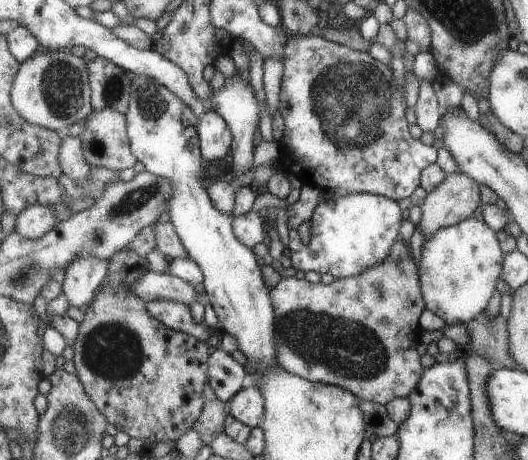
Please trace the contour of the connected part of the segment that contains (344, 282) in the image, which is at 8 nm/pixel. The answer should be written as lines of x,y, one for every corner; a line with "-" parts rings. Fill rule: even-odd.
399,239
396,242
396,246
392,250
392,254
388,257
388,260
384,264
378,264
376,268
370,268
368,272
364,272
360,276
344,277
337,279
330,285
324,285
322,283
312,284
308,280
302,280
290,276
288,278
282,278
280,283
271,290
271,298
276,312
276,344
278,348
278,362
279,364
288,370
288,372
294,372
298,376
308,378
311,382
327,383
330,385
340,386
340,388
347,389
348,391
355,393
361,400
370,400
371,402
386,405
390,400
397,397
408,397
417,387
419,387
420,380
423,379
426,372
426,368
422,366
422,356
418,354
416,346
419,345
420,334
422,332
420,328
420,316
422,312
427,310
427,301
423,294
422,280
419,277
419,269
412,258
412,252
404,240

